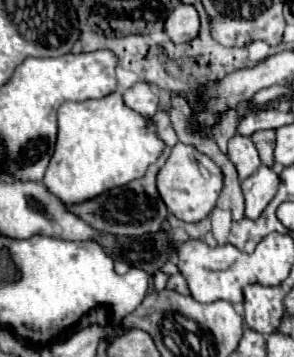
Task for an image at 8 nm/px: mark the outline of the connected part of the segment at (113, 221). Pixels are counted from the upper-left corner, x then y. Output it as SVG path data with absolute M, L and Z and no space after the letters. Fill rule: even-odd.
M170 148L164 150L164 154L154 162L146 174L134 182L128 182L126 186L118 186L114 190L108 190L106 194L100 194L98 198L80 202L80 204L66 204L66 210L72 214L78 214L86 224L94 226L94 230L102 234L114 234L114 236L142 236L148 232L158 232L162 222L166 220L166 204L162 202L158 190L156 190L156 174L162 168L162 164L168 158Z

